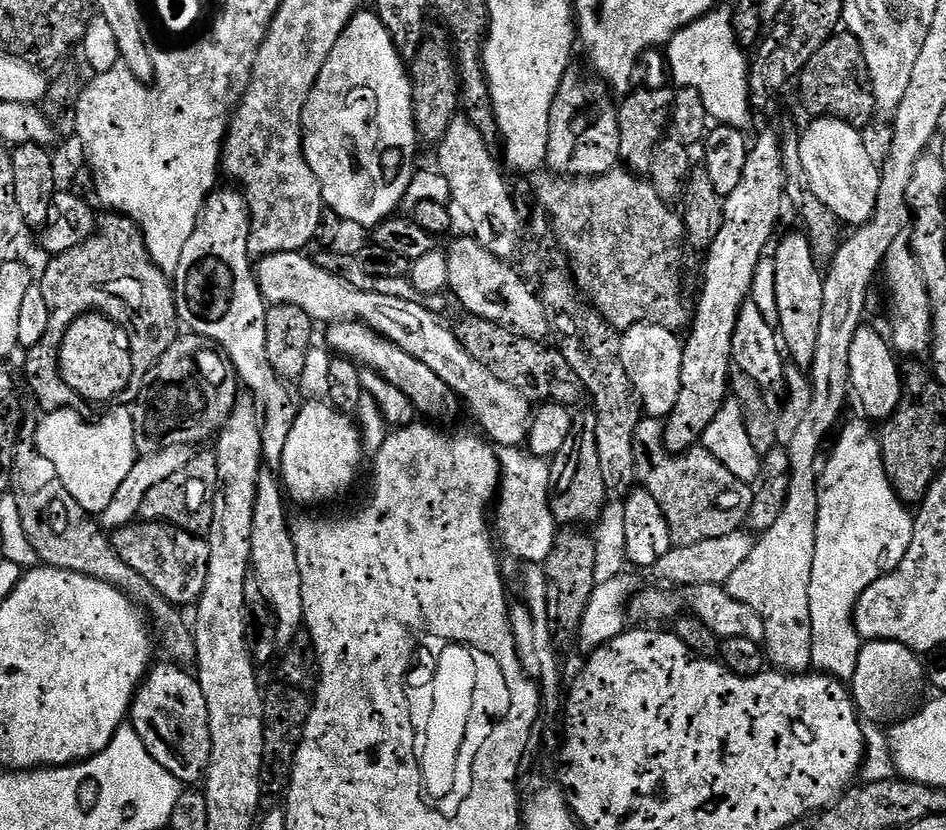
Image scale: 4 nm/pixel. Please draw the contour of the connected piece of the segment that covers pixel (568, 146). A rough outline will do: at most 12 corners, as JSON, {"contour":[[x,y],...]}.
{"contour":[[569,70],[554,94],[546,164],[605,176],[620,164],[607,83]]}

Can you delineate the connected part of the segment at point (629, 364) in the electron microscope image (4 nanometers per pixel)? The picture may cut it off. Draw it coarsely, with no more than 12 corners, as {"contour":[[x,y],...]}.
{"contour":[[671,328],[623,329],[622,366],[643,411],[666,418],[682,386]]}

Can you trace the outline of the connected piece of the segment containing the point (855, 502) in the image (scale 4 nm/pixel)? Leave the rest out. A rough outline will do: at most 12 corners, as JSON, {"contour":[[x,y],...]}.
{"contour":[[845,426],[819,473],[812,668],[858,670],[866,586],[900,565],[913,513],[879,439]]}

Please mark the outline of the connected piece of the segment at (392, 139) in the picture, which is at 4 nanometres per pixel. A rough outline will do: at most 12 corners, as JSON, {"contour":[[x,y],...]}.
{"contour":[[361,10],[302,110],[327,211],[372,230],[414,179],[412,78]]}

